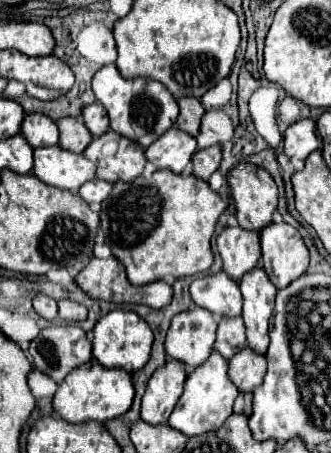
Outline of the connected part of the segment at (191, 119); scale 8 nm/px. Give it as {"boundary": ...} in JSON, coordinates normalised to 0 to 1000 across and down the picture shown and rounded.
{"boundary":[[[544,216],[538,221],[544,234],[544,252],[538,252],[538,269],[532,278],[556,291],[568,291],[574,300],[592,300],[604,287],[604,265],[616,252],[616,238],[604,230],[598,216]]]}

